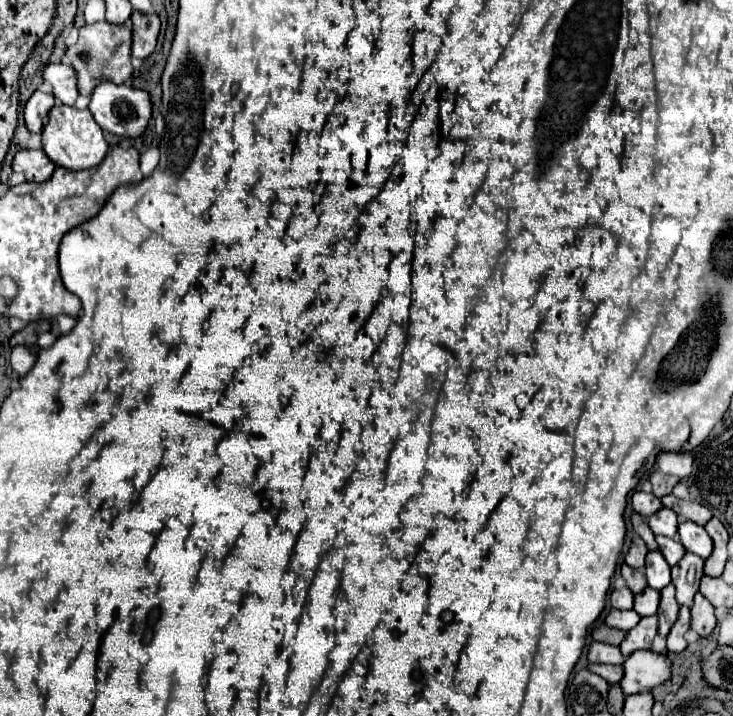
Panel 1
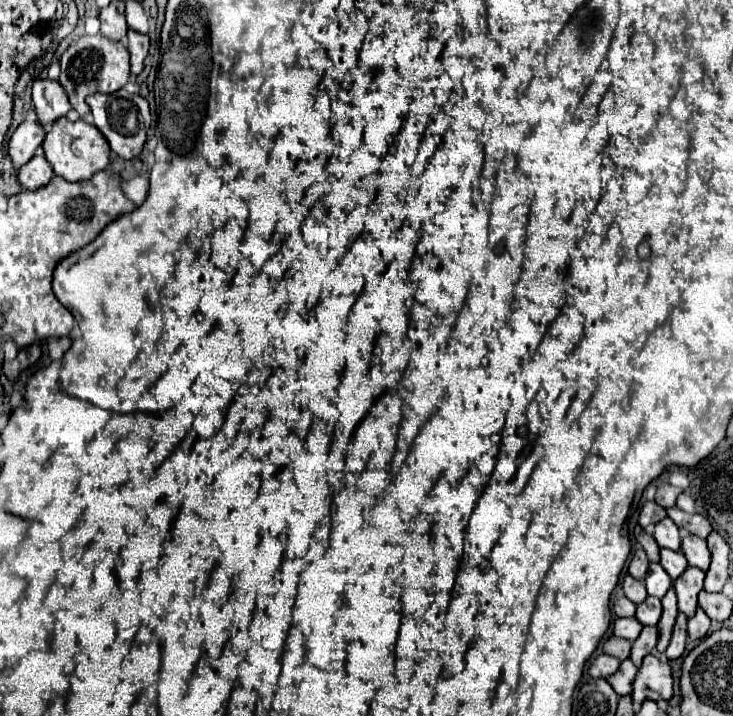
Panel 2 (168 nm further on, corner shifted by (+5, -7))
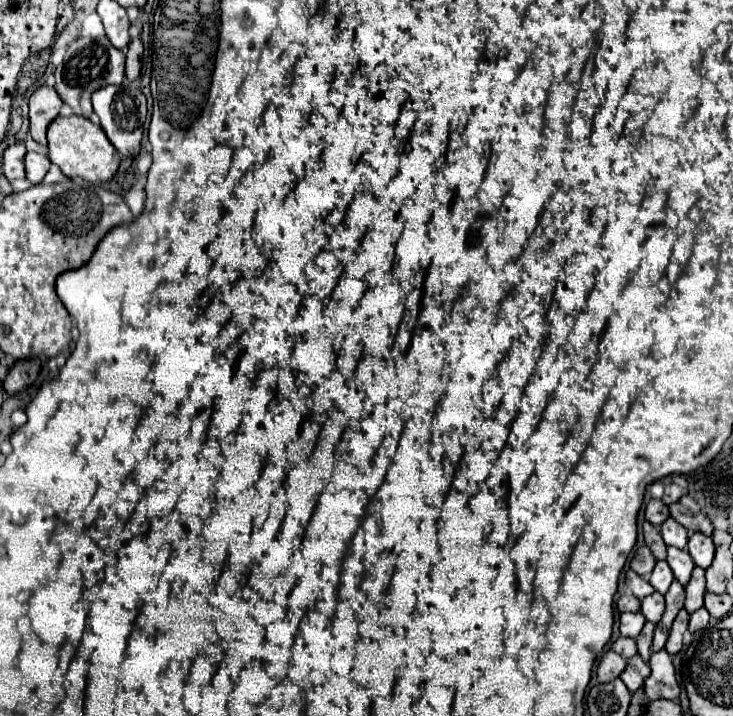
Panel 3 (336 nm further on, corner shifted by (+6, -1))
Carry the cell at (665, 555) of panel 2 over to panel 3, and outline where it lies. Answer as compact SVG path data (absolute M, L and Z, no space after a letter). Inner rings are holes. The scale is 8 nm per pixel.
M669 547L667 563L669 563L669 567L673 569L675 579L677 579L681 585L687 585L687 583L689 583L689 577L691 577L691 571L693 571L693 567L695 567L695 563L693 563L691 555L687 553L687 549Z

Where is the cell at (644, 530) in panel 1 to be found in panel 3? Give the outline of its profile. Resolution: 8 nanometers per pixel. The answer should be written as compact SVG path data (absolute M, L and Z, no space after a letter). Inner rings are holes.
M649 521L643 523L643 537L645 537L647 547L653 551L653 555L657 559L667 559L667 545L665 545L659 529L655 525L651 525Z

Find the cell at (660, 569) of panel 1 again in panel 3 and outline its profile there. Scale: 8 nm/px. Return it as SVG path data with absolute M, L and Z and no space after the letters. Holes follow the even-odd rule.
M657 561L655 569L651 573L649 583L655 587L655 591L659 591L661 595L665 595L667 589L669 589L669 585L671 585L671 581L673 581L673 571L667 565L667 561Z

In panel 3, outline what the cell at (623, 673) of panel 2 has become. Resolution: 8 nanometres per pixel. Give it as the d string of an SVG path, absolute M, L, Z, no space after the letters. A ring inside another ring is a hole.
M635 655L635 657L629 659L627 669L625 669L625 673L621 675L623 683L629 687L631 693L635 693L639 687L643 687L643 681L645 681L647 677L649 677L649 665L647 665L639 655Z

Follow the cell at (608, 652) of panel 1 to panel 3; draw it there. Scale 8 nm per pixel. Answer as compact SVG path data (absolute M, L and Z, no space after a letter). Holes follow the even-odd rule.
M607 651L597 669L599 683L609 683L617 679L625 671L625 667L627 667L627 661L623 657L619 657L615 651Z

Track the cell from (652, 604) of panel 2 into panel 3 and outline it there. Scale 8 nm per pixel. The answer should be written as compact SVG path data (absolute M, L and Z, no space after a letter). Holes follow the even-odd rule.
M653 593L641 601L641 613L651 623L659 623L663 611L665 611L665 597L661 593Z

